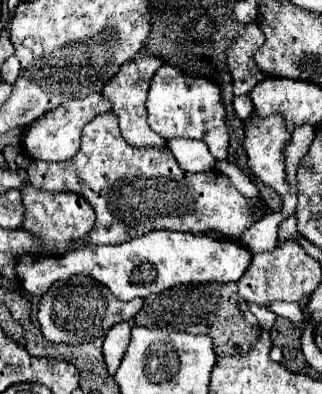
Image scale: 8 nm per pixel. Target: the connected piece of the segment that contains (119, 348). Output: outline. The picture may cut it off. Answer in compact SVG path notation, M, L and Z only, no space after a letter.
M121 322L117 324L113 330L107 332L105 342L103 342L103 356L105 356L105 364L107 364L107 374L113 376L119 368L119 362L123 358L123 352L129 344L129 332L131 326L135 322Z

